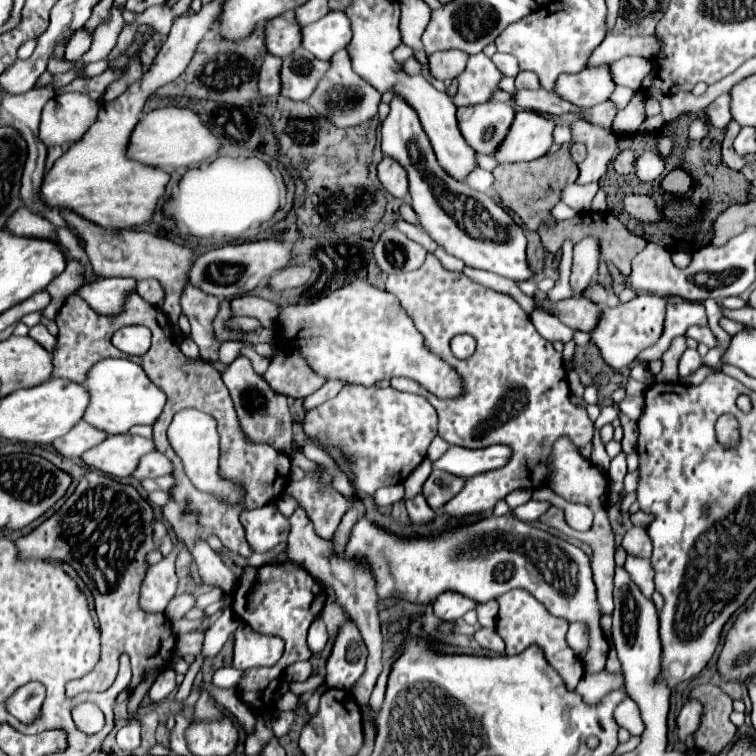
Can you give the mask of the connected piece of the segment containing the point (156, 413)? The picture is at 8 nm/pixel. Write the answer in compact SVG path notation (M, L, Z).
M104 359L96 363L86 379L86 387L92 395L92 403L88 405L84 419L110 435L128 433L134 425L154 425L166 405L166 393L130 359Z

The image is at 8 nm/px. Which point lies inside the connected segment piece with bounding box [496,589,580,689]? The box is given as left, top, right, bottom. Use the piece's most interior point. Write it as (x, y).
(523, 620)

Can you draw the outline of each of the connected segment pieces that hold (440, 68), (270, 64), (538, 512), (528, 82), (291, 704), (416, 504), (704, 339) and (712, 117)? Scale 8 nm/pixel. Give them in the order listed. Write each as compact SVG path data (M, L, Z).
M448 49L448 51L438 51L428 57L430 61L430 71L436 79L440 81L450 81L456 75L460 75L468 63L468 53L460 49Z
M266 55L264 67L260 69L260 79L258 79L260 95L264 97L280 95L280 71L282 71L282 59L274 55Z
M530 499L528 503L516 507L512 513L520 521L528 521L530 523L530 521L538 521L550 507L552 507L552 503L548 503L548 501L534 501L534 499Z
M520 71L516 77L516 89L540 89L538 75L530 71Z
M286 691L286 693L280 697L280 701L278 701L276 707L278 707L280 711L288 711L288 709L294 709L296 703L298 703L298 695L294 695L292 691Z
M416 495L412 499L406 499L406 509L408 509L408 517L416 523L434 517L434 511L428 507L424 495Z
M696 325L696 327L690 327L688 331L686 331L686 335L688 337L692 337L692 339L696 339L698 343L704 343L704 345L708 345L710 349L714 349L716 347L716 337L714 337L714 333L712 333L712 329L706 325L706 327L700 327L700 325Z
M724 93L720 95L716 101L712 101L706 109L706 117L710 121L712 127L726 127L732 121L732 113L730 113L730 95Z

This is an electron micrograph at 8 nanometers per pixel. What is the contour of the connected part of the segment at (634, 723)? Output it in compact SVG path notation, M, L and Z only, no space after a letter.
M624 695L622 703L616 707L614 717L620 727L626 727L632 735L642 735L644 723L640 719L640 709L636 707L636 701L630 695Z

